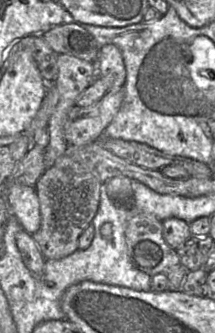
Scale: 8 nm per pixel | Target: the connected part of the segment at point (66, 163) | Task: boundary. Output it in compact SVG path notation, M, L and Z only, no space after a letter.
M68 153L46 169L34 188L39 200L41 224L32 238L45 259L64 258L78 249L78 239L92 222L100 200L101 180Z

